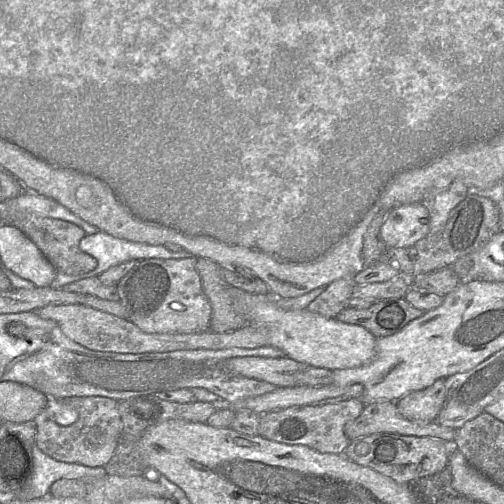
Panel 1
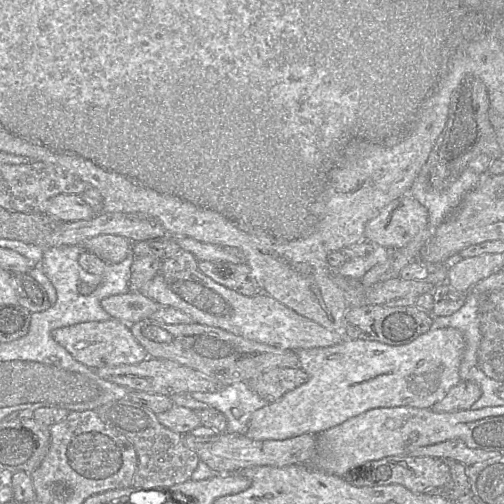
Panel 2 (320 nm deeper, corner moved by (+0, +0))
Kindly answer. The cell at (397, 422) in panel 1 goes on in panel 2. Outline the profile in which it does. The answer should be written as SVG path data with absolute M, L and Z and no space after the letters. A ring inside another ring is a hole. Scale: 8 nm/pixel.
M459 439L446 440L437 444L418 447L409 455L430 456L443 460L456 460L466 467L495 458L496 456L501 456L498 452L470 448L465 442Z

